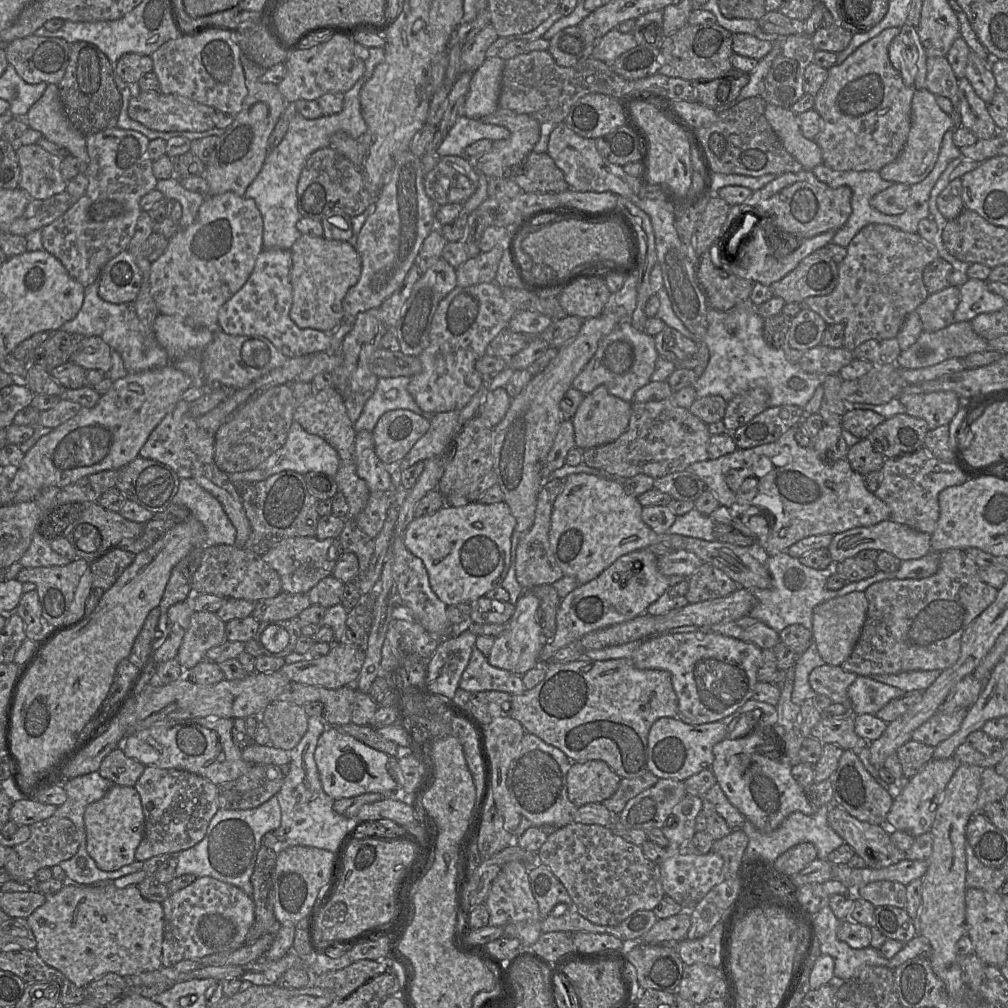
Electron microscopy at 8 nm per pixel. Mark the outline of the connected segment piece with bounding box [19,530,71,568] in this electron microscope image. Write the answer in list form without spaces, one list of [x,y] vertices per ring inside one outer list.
[[[38,530],[33,533],[31,543],[22,555],[19,563],[24,568],[63,566],[70,563],[70,559],[55,552],[50,540],[43,537]]]

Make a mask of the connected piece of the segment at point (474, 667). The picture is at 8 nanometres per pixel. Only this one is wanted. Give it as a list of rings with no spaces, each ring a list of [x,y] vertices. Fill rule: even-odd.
[[[475,646],[462,674],[459,688],[469,692],[503,691],[511,695],[520,695],[526,691],[521,675],[492,666],[487,656]]]

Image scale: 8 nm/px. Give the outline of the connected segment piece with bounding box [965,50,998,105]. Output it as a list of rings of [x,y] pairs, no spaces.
[[[972,50],[968,55],[965,77],[977,95],[988,105],[998,90],[996,80],[987,62]]]

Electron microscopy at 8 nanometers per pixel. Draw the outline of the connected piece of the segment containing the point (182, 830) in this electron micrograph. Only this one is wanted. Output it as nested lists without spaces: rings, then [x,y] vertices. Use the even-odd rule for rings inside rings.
[[[145,766],[134,787],[140,795],[145,820],[144,835],[135,852],[138,861],[193,847],[205,837],[211,819],[219,810],[217,785],[184,770]]]

